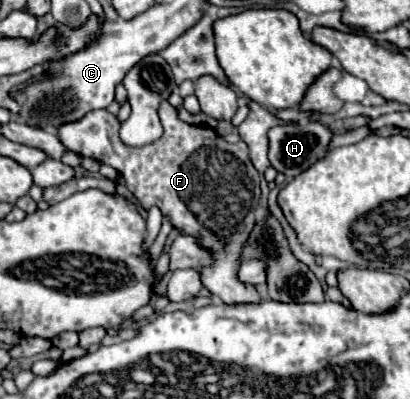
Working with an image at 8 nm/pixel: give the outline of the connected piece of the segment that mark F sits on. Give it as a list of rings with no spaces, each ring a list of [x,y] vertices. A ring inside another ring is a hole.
[[[162,101],[162,105],[160,105],[160,121],[164,125],[162,137],[144,147],[130,147],[130,145],[122,143],[118,137],[120,121],[116,119],[116,115],[108,113],[106,109],[86,113],[86,117],[82,117],[82,121],[72,121],[72,123],[62,125],[62,129],[58,129],[58,139],[66,145],[68,151],[74,151],[82,157],[90,157],[98,163],[106,163],[106,165],[114,167],[124,177],[126,187],[134,193],[134,197],[140,199],[144,209],[150,209],[152,205],[160,207],[162,213],[170,215],[174,227],[178,227],[182,233],[196,235],[202,245],[214,249],[214,253],[216,253],[214,265],[200,269],[202,283],[212,295],[220,297],[226,305],[250,305],[250,303],[262,301],[252,285],[244,285],[236,277],[236,271],[240,265],[240,251],[242,251],[242,245],[246,243],[248,233],[256,221],[256,207],[258,207],[258,199],[260,199],[260,177],[258,177],[258,171],[254,169],[254,165],[250,163],[246,143],[242,143],[242,141],[228,143],[226,139],[216,135],[216,131],[210,127],[188,125],[186,121],[182,121],[178,117],[176,107],[172,107],[168,101]]]

